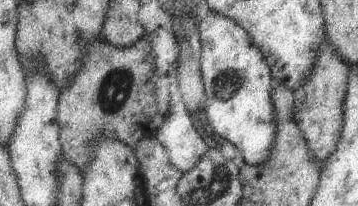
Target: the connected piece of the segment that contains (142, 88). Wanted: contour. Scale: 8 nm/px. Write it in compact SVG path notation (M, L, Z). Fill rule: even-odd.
M99 38L89 51L86 50L88 61L84 68L61 90L59 121L64 156L81 174L94 160L95 142L101 137L115 139L136 149L147 136L155 135L152 122L158 113L158 70L153 52L147 39L142 38L135 45L120 49Z

